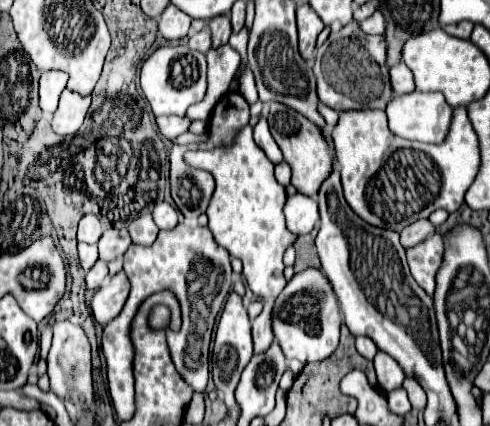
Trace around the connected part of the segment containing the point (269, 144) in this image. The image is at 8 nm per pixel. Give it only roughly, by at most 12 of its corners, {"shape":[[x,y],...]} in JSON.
{"shape":[[264,117],[254,127],[256,145],[272,163],[282,161]]}

